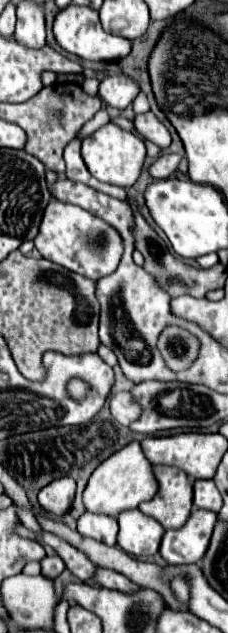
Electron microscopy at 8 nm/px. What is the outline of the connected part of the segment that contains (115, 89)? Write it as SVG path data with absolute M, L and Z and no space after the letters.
M119 74L119 76L105 76L99 84L99 96L107 102L107 106L117 108L117 110L125 110L139 94L139 86Z

